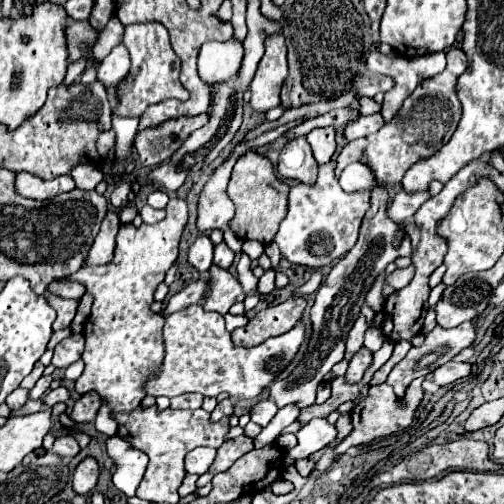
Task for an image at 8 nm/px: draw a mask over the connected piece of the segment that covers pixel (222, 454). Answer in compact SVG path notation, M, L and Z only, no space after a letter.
M245 434L239 436L239 438L233 438L233 440L225 440L223 446L217 450L217 458L215 458L215 462L211 464L211 468L209 468L205 474L199 476L197 486L201 488L201 486L209 484L211 478L213 478L217 472L229 470L229 468L233 466L233 462L235 462L237 458L241 458L243 454L247 454L249 450L253 450L253 438L249 438L249 436L245 436Z

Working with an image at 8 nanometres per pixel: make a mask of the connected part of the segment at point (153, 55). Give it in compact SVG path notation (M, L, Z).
M145 22L145 24L129 24L125 26L125 38L123 44L127 46L131 54L131 68L127 76L115 86L115 98L117 106L113 110L115 116L133 116L141 118L141 114L147 110L147 106L163 102L167 98L179 98L187 100L189 92L179 80L181 72L181 60L175 54L169 32L159 22Z

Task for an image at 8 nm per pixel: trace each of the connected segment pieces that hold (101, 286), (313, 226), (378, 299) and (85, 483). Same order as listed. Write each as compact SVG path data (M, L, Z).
M171 198L165 220L157 224L141 224L135 228L131 222L123 224L117 234L113 260L105 266L83 266L69 276L79 282L93 296L91 314L83 326L85 370L79 376L75 390L85 394L97 390L103 406L95 418L95 428L107 436L117 434L117 420L113 412L133 412L143 400L143 382L155 366L163 360L163 316L155 314L149 306L157 286L163 282L165 272L177 260L179 238L187 224L187 202Z
M335 162L319 166L319 178L315 186L297 184L289 194L289 212L281 222L273 242L279 246L281 254L293 262L307 268L321 268L337 258L343 258L359 238L359 228L365 212L371 208L369 192L347 194L339 186L333 174Z
M379 278L379 280L375 280L375 286L367 292L367 304L375 310L375 312L379 312L381 308L383 308L383 296L381 296L381 290L383 290L383 278Z
M87 456L79 462L73 474L73 490L77 494L89 494L99 480L99 464L95 458Z

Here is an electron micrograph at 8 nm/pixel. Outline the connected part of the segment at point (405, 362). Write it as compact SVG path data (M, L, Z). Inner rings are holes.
M465 322L465 324L455 326L455 328L449 328L449 330L445 330L445 328L441 328L441 326L435 326L435 328L425 336L423 346L419 346L419 348L413 346L413 348L407 352L407 356L391 370L391 374L389 374L389 378L387 378L387 384L393 386L393 390L395 390L397 396L403 396L403 394L405 394L405 388L407 388L415 378L427 376L429 372L433 372L433 370L439 368L441 364L449 362L449 360L451 360L455 354L459 354L463 348L471 346L473 340L475 340L475 326L473 326L473 322Z

